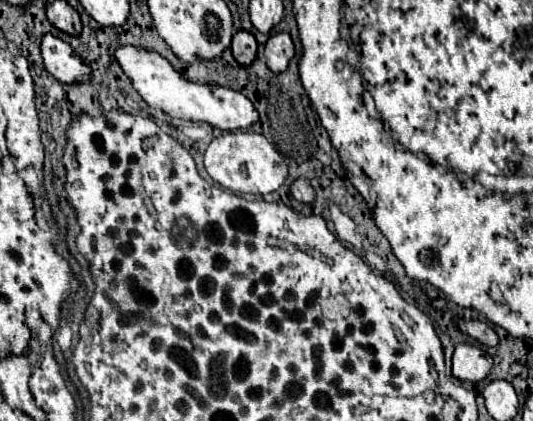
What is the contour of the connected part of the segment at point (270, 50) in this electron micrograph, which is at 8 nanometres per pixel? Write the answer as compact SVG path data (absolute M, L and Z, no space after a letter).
M276 33L266 41L264 59L272 73L286 71L292 57L294 57L294 43L288 33Z

